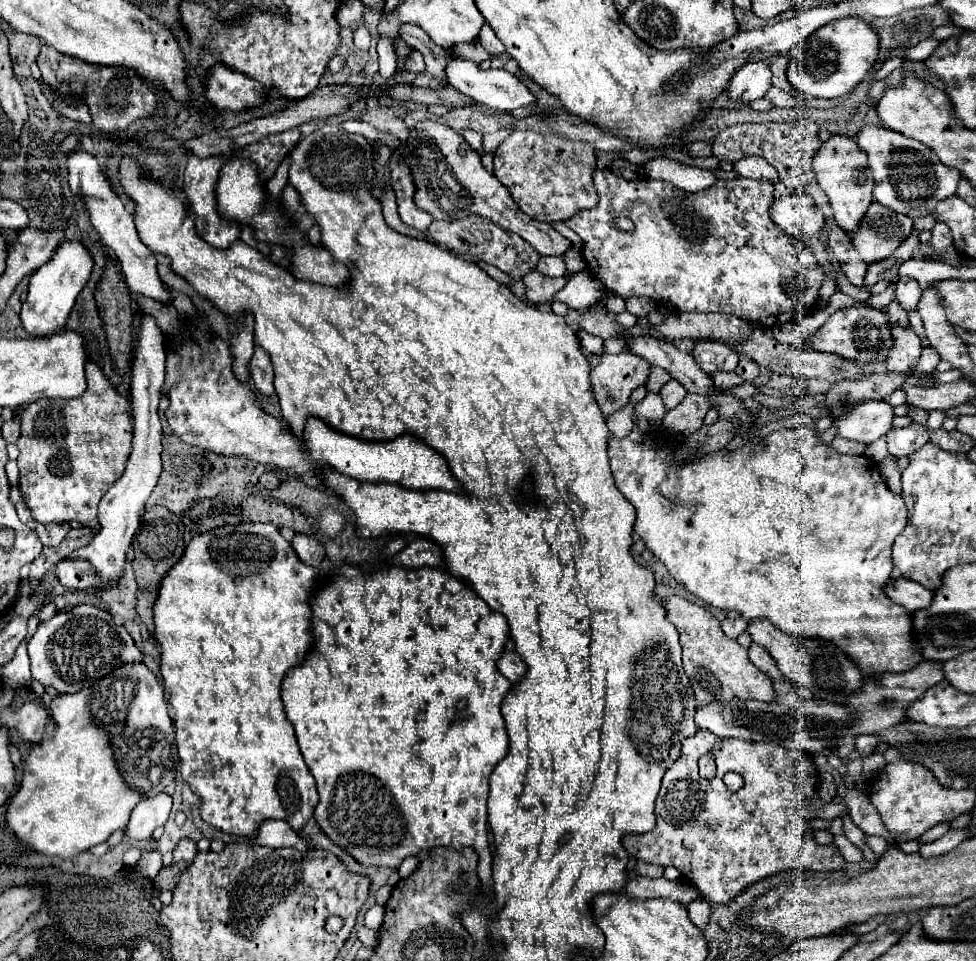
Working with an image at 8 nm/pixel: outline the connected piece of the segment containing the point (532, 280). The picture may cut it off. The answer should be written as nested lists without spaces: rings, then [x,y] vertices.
[[[532,270],[522,278],[522,282],[526,284],[526,300],[532,304],[544,304],[564,288],[566,278],[548,278],[538,270]]]

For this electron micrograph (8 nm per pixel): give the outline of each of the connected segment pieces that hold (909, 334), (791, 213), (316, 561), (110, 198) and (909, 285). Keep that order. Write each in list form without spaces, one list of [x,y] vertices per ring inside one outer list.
[[[894,328],[892,334],[894,334],[896,344],[892,346],[892,352],[888,356],[886,370],[902,374],[902,376],[910,374],[912,378],[930,378],[930,374],[914,370],[922,356],[922,340],[916,336],[916,332]]]
[[[802,192],[780,196],[770,206],[772,222],[792,238],[812,238],[824,228],[822,210]]]
[[[296,534],[294,538],[292,538],[292,548],[294,548],[294,552],[298,554],[298,558],[304,562],[304,564],[308,564],[308,566],[312,566],[312,568],[318,568],[320,564],[322,564],[322,560],[324,560],[324,548],[320,546],[320,542],[316,544],[316,540],[314,538],[310,538],[310,536],[306,536],[306,534]]]
[[[82,150],[72,152],[68,156],[68,182],[70,182],[72,194],[82,198],[82,202],[86,206],[86,212],[90,216],[90,222],[96,228],[96,232],[100,234],[102,244],[118,258],[130,292],[132,294],[144,294],[144,296],[150,296],[154,300],[170,302],[170,296],[168,296],[162,280],[158,278],[158,272],[156,272],[158,262],[156,262],[152,250],[142,244],[142,240],[138,236],[138,230],[134,226],[132,214],[124,208],[124,204],[122,204],[120,196],[116,194],[116,190],[112,188],[108,176],[100,170],[100,164],[96,162],[96,156],[88,154],[88,152],[82,152]]]
[[[902,276],[898,280],[898,288],[896,288],[896,300],[900,302],[900,306],[906,312],[914,312],[918,310],[918,300],[922,296],[922,288],[918,284],[918,280],[910,278],[910,276]]]

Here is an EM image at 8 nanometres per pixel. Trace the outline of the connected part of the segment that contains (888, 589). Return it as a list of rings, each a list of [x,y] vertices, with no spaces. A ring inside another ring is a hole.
[[[894,578],[884,586],[886,596],[904,606],[906,610],[914,612],[916,608],[926,608],[932,602],[932,590],[920,586],[918,582],[906,580],[906,578]]]

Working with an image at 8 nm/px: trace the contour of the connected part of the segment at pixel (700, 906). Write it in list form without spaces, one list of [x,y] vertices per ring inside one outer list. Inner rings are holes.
[[[696,898],[688,904],[684,904],[686,910],[688,910],[688,916],[690,920],[696,924],[696,926],[702,926],[704,922],[708,922],[708,914],[710,914],[710,906],[704,898]]]

